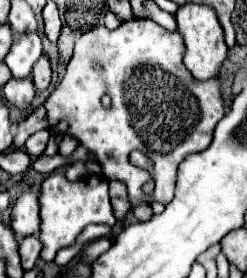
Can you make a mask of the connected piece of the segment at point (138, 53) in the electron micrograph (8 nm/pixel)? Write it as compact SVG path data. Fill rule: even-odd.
M131 20L131 24L121 24L115 30L95 26L75 42L75 52L71 62L67 64L63 80L45 100L49 130L61 136L67 134L75 138L87 150L89 158L97 158L107 180L125 182L129 188L131 206L137 206L141 202L169 204L173 200L179 164L185 160L185 156L203 152L211 144L213 130L225 114L225 104L221 96L223 82L217 76L205 82L195 80L191 72L183 66L183 50L185 48L181 34L165 32L153 20ZM105 94L111 96L111 108L101 106L101 96ZM135 148L139 148L153 160L153 174L141 168L131 168L129 152ZM149 180L155 182L155 190L151 194L145 194L143 184Z

